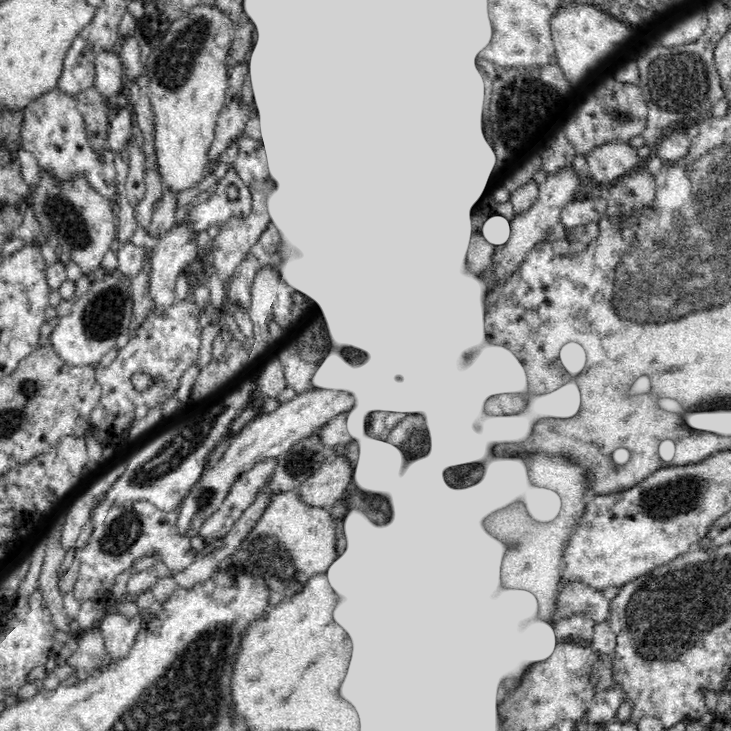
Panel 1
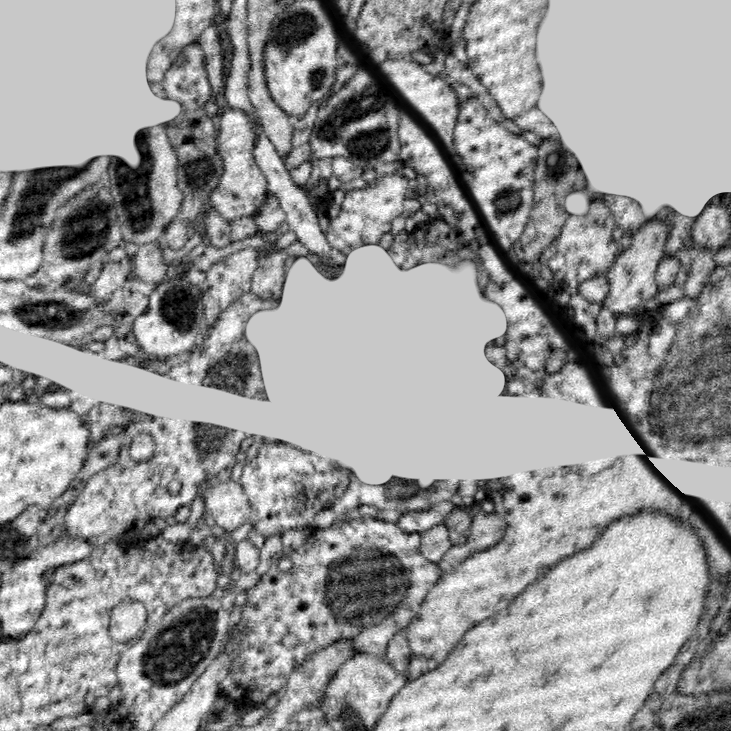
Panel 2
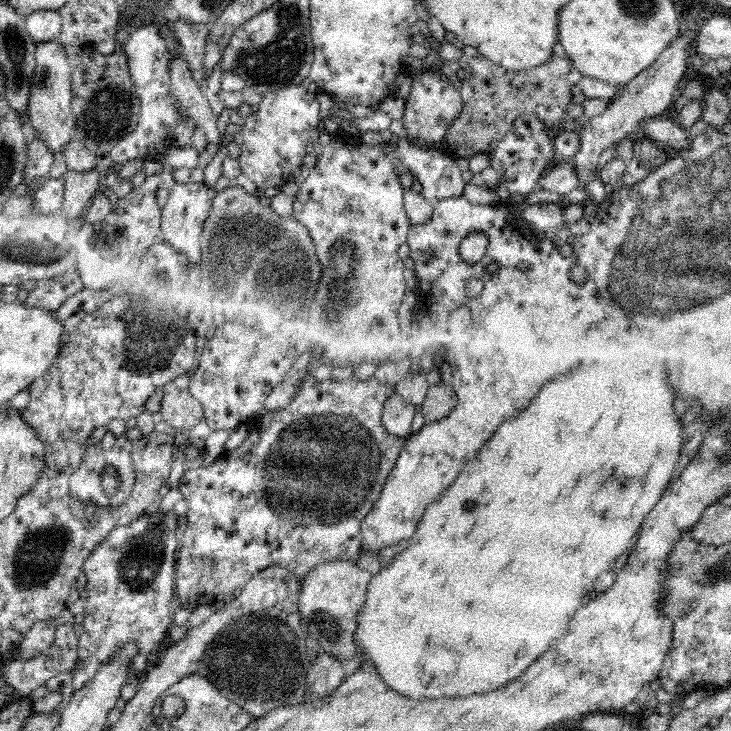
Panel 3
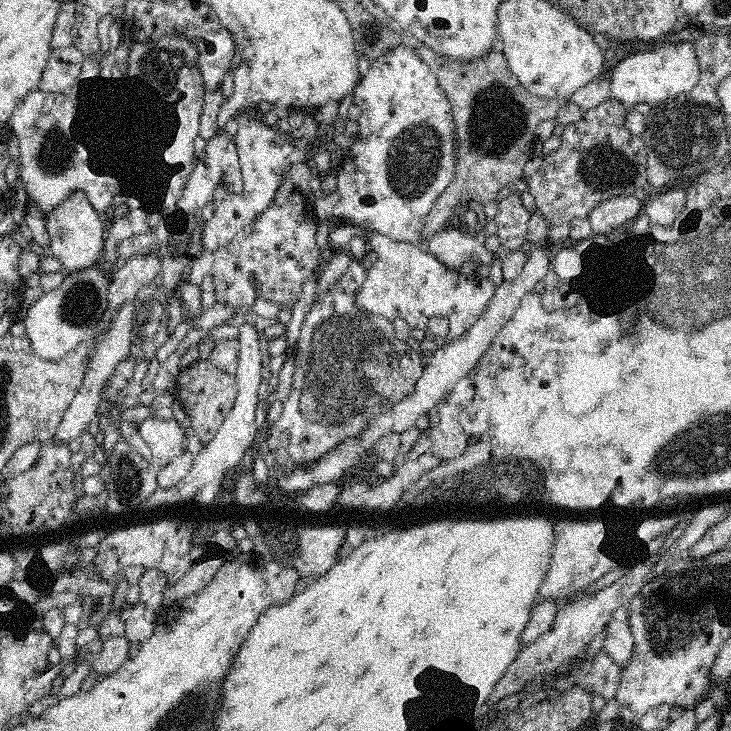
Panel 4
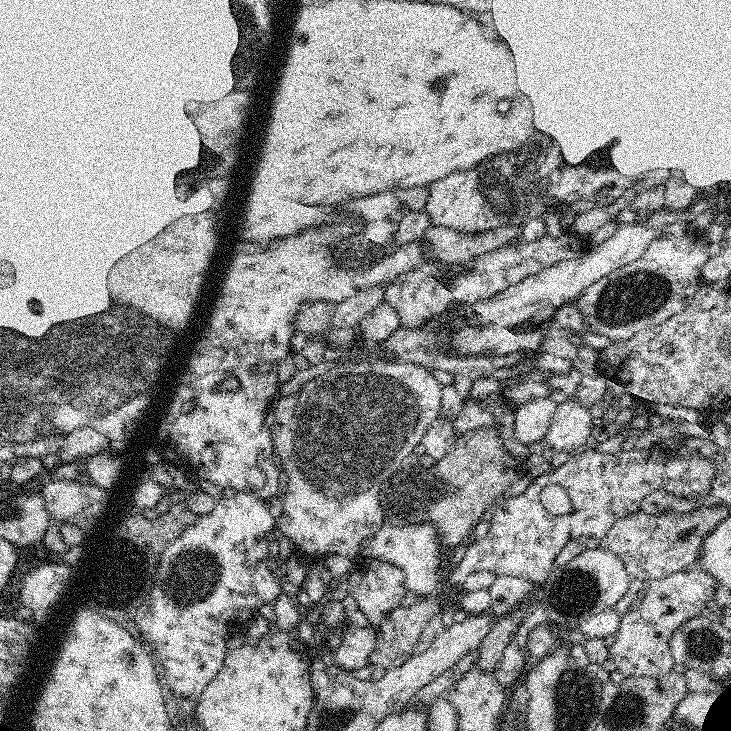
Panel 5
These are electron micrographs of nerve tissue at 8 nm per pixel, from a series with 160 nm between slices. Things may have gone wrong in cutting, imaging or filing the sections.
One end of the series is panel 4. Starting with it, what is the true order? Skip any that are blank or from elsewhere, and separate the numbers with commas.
4, 1, 5, 2, 3

